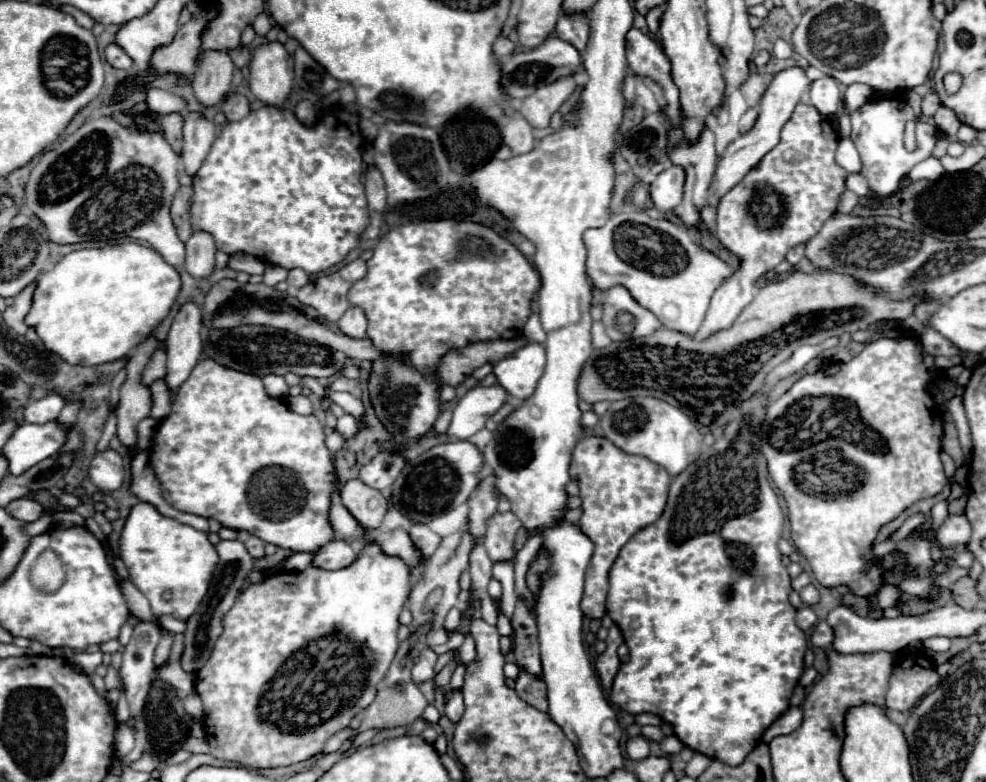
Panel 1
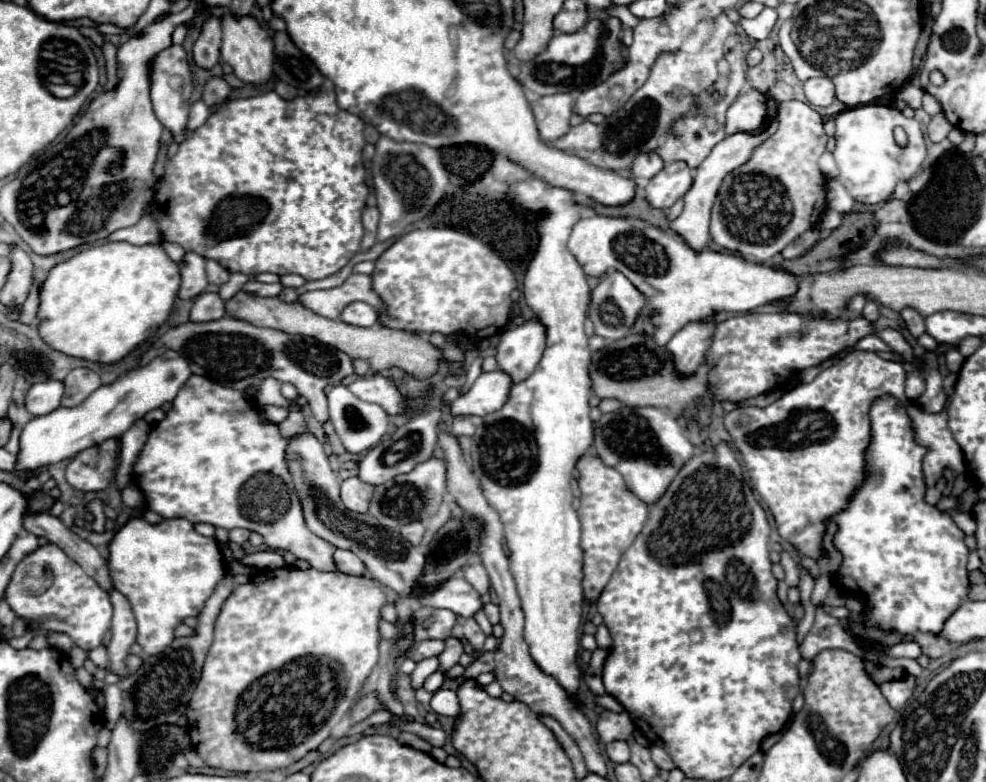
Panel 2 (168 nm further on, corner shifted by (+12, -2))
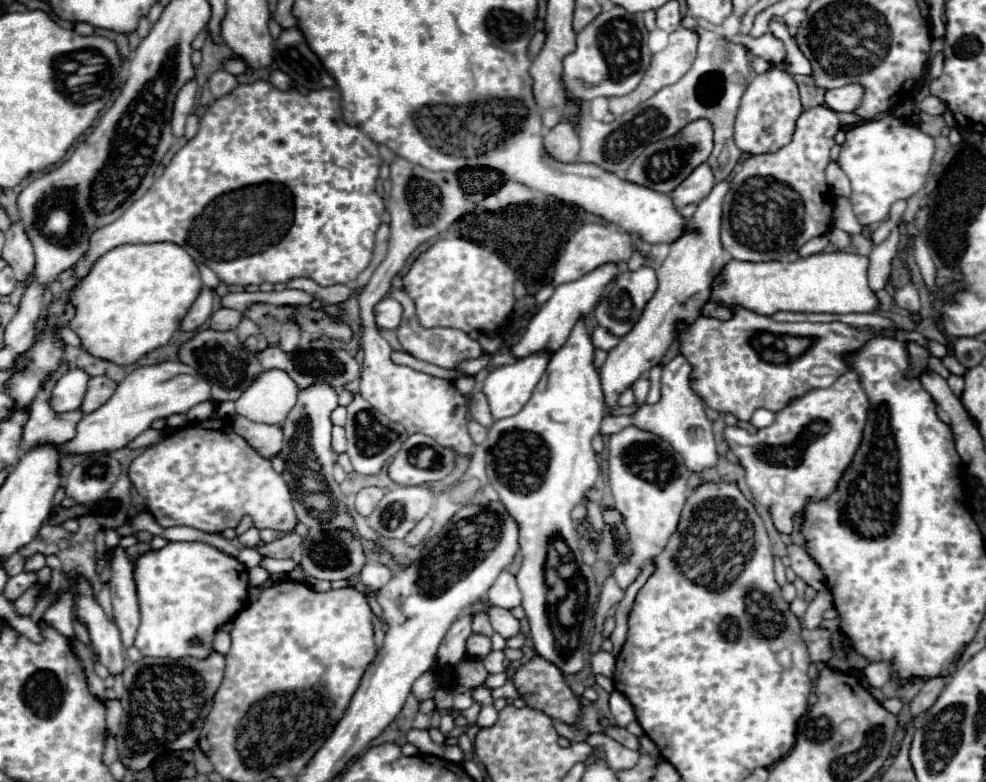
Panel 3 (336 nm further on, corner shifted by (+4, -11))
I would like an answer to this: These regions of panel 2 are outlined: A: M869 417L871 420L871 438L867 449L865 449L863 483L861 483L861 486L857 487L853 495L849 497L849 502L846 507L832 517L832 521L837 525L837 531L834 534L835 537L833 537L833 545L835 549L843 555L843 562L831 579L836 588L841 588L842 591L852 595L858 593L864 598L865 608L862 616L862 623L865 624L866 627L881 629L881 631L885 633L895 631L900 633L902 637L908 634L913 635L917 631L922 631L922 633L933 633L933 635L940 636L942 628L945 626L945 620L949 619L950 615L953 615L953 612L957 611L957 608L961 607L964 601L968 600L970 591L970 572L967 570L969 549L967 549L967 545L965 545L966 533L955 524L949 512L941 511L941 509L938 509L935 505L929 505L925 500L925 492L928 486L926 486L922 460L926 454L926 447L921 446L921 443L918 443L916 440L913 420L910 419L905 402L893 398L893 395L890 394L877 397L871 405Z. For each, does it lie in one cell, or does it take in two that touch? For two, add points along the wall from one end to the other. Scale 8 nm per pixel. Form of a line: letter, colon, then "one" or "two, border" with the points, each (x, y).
A: one

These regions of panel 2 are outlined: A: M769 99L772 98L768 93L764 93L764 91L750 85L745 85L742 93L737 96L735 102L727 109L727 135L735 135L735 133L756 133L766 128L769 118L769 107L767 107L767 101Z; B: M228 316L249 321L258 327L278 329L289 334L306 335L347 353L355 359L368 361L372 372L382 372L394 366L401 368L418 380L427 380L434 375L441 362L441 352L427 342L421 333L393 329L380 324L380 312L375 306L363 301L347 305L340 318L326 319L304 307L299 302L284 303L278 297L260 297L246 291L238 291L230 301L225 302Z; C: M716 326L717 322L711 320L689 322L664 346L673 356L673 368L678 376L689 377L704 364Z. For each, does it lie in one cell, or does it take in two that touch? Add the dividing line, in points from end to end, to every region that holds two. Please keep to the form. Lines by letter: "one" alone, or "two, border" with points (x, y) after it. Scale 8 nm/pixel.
A: one
B: two, border (340, 317), (348, 324), (357, 326), (379, 324)
C: one

